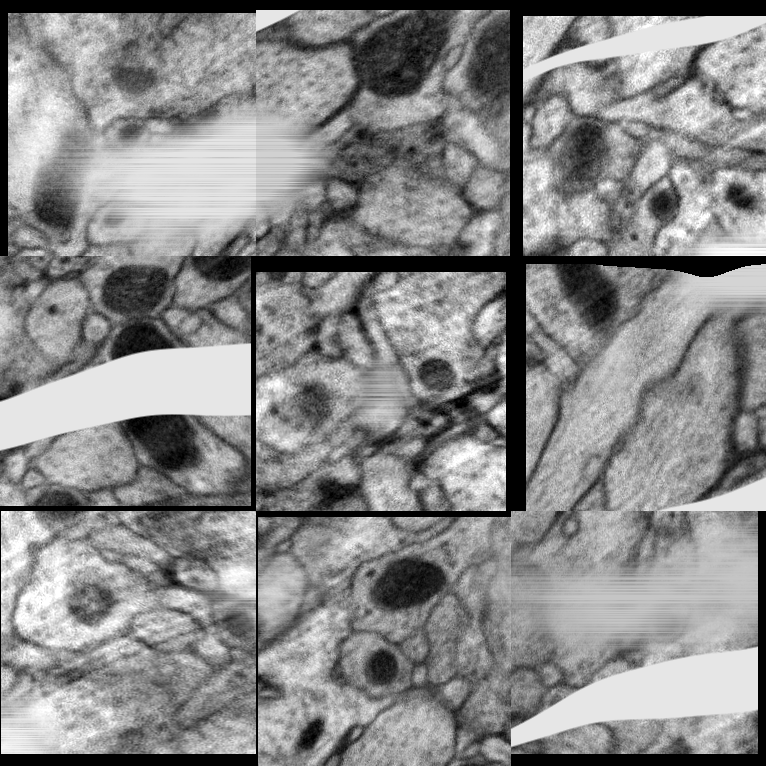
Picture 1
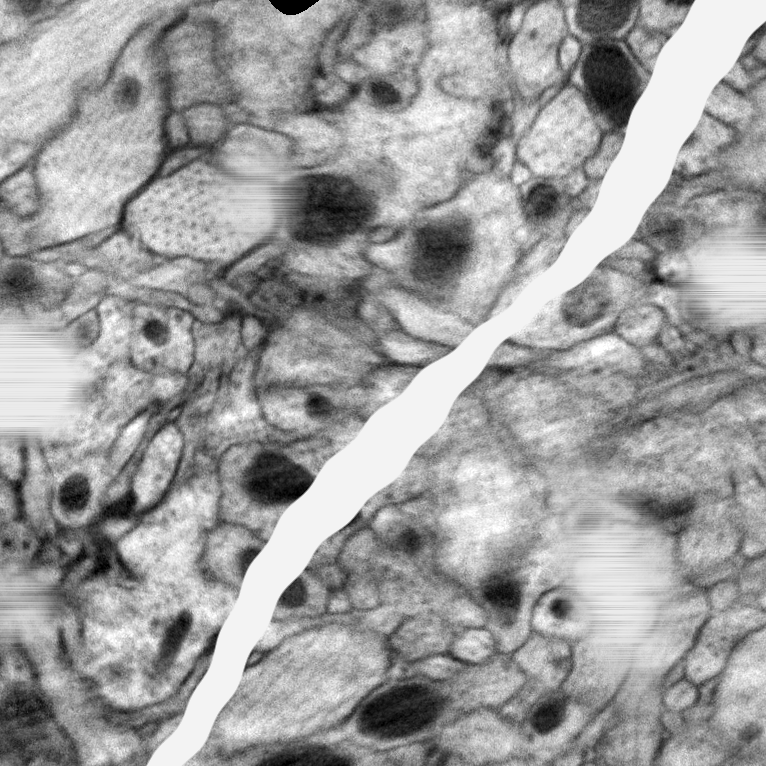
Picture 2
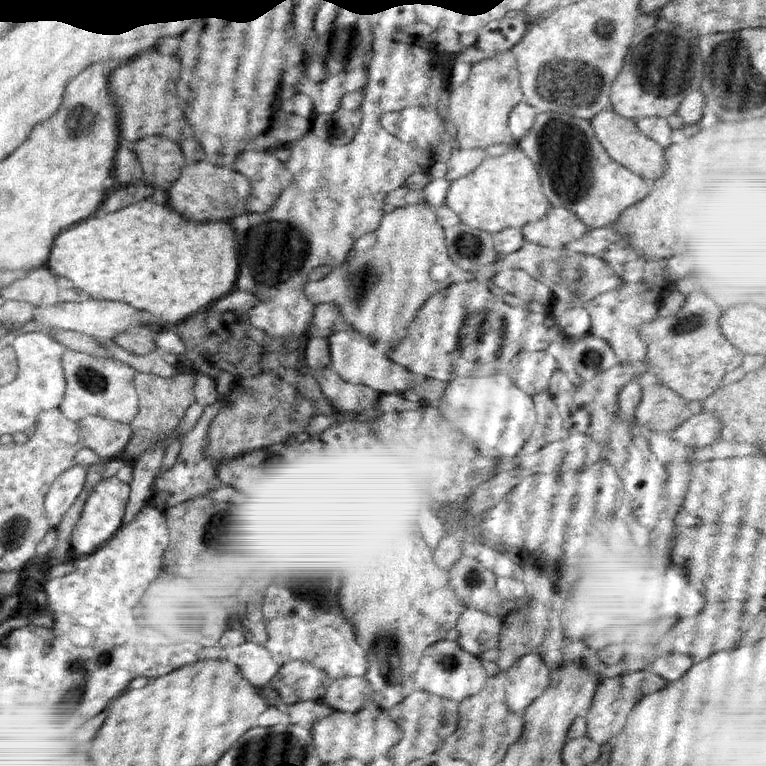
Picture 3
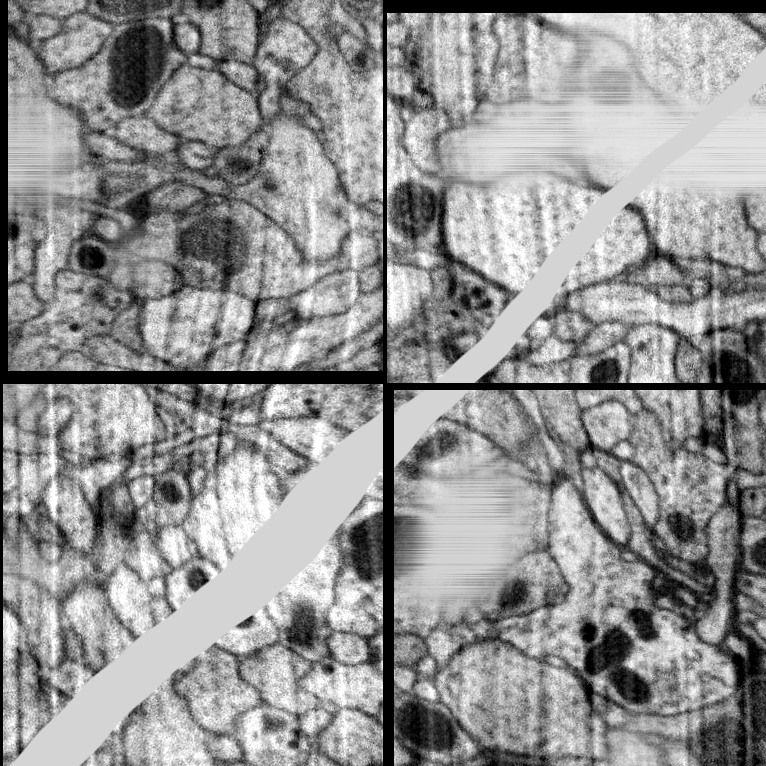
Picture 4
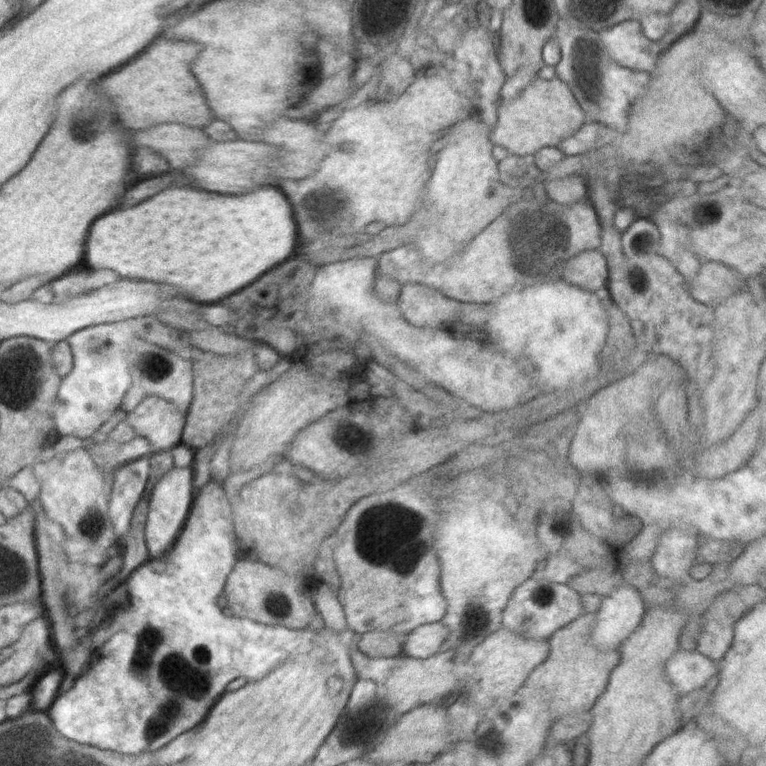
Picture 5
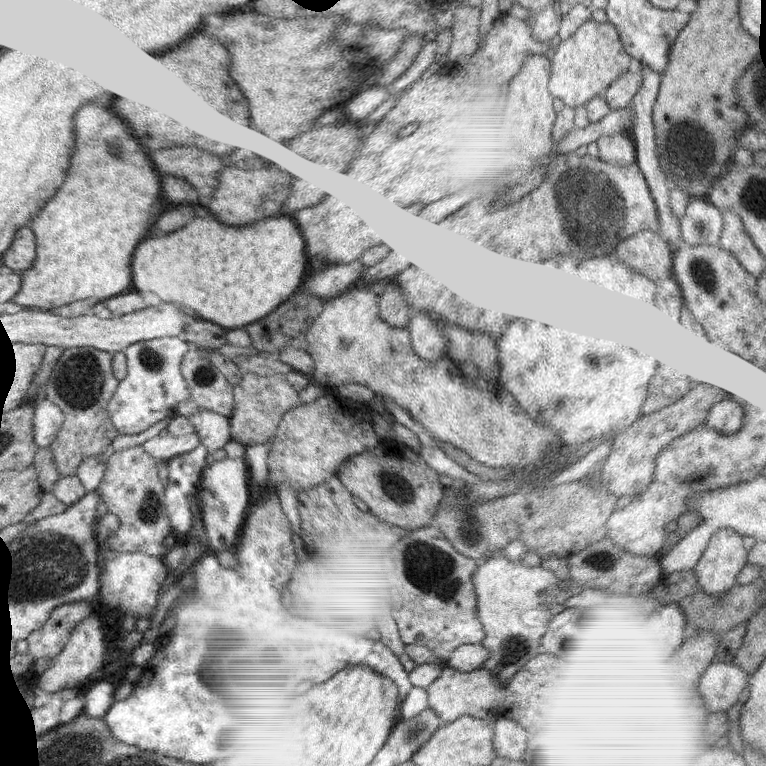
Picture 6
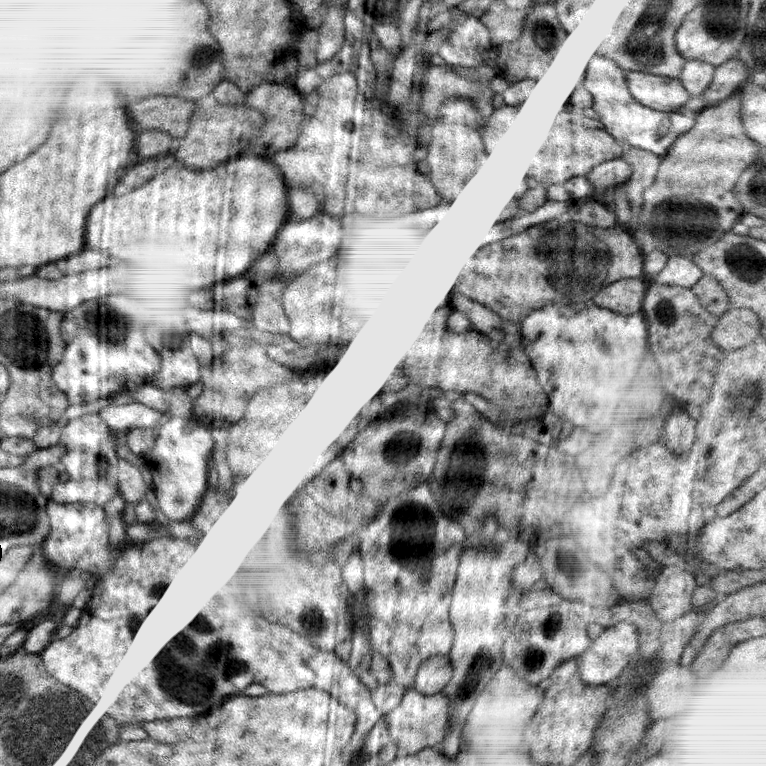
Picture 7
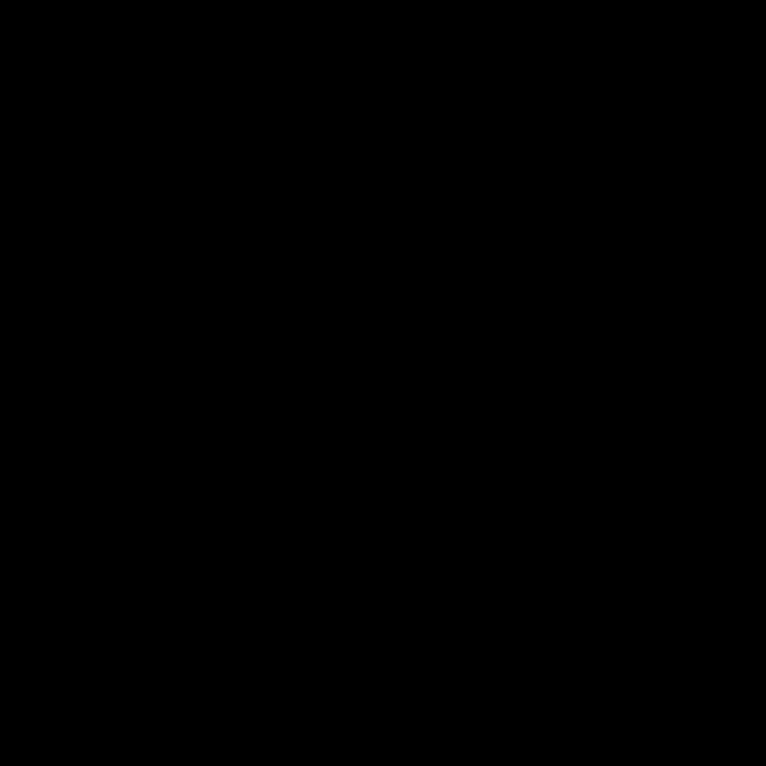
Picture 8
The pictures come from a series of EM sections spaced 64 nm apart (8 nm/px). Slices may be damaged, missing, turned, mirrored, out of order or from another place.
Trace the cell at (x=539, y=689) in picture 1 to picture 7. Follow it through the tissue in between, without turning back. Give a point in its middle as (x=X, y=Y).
(x=171, y=114)

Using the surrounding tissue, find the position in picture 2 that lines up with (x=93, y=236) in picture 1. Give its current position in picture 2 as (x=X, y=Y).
(x=537, y=622)

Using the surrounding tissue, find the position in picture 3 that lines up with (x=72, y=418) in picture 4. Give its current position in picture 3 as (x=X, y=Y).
(x=593, y=526)

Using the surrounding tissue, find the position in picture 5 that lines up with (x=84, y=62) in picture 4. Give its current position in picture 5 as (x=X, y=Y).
(x=629, y=68)

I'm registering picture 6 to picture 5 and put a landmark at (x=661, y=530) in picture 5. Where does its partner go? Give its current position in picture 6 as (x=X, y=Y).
(x=710, y=530)

